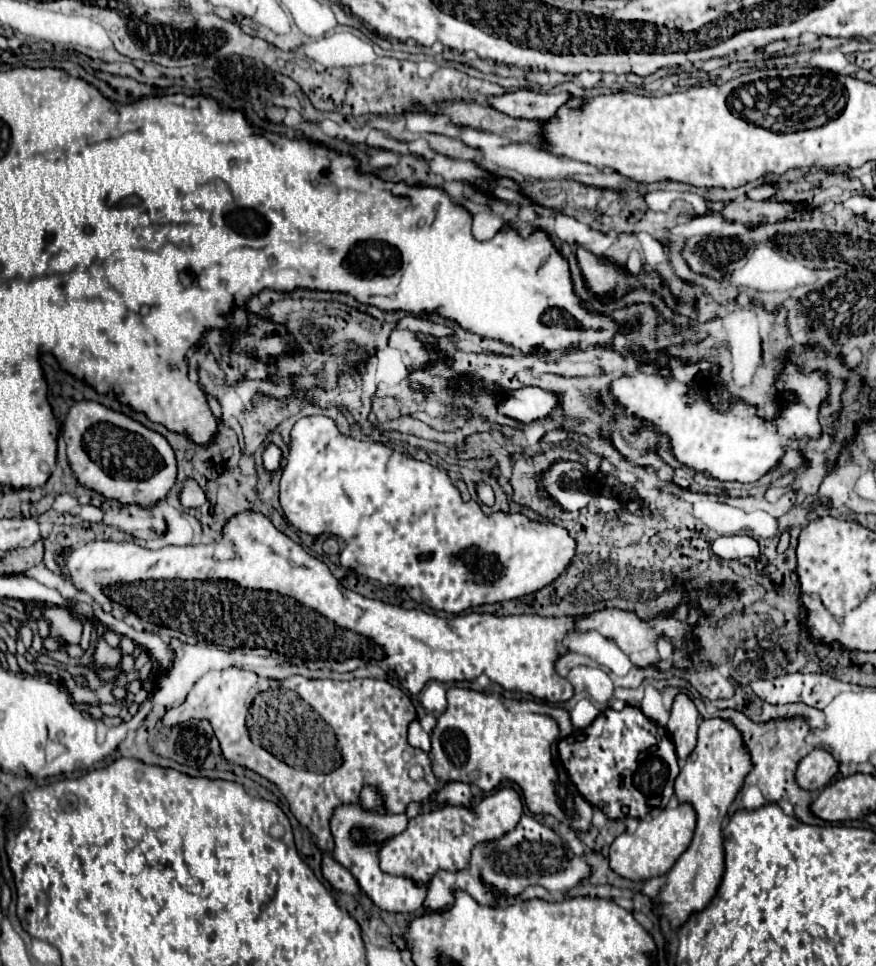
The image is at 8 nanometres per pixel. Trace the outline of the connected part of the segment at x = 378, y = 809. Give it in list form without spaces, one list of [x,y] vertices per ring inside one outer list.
[[[374,787],[362,789],[362,807],[364,807],[366,811],[372,811],[372,813],[384,813],[382,799],[378,797],[378,793],[376,793]]]

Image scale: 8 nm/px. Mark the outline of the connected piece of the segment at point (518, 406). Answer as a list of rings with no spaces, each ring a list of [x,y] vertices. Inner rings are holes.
[[[524,387],[508,391],[498,401],[498,413],[518,421],[532,423],[538,419],[548,419],[558,405],[558,395],[544,391],[540,387]]]

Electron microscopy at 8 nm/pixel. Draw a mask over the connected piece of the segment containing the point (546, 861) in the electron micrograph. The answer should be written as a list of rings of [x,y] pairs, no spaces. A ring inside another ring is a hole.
[[[522,815],[520,825],[514,831],[506,833],[500,841],[478,845],[472,853],[470,867],[466,871],[436,873],[434,879],[430,881],[430,887],[424,899],[424,909],[430,909],[430,911],[444,909],[448,903],[454,901],[454,891],[470,893],[480,905],[496,903],[496,895],[492,889],[508,891],[512,897],[522,893],[522,889],[526,889],[528,885],[542,885],[552,893],[566,893],[572,887],[580,885],[580,881],[588,879],[590,875],[592,875],[592,869],[586,863],[586,859],[574,855],[552,827],[546,827],[544,823],[536,821],[530,815]]]

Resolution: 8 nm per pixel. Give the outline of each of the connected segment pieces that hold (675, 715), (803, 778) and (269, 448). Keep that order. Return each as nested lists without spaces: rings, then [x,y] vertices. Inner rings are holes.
[[[678,693],[670,709],[670,721],[666,725],[666,731],[670,733],[676,753],[682,759],[688,757],[696,745],[698,721],[698,711],[692,699],[686,693]]]
[[[814,749],[800,761],[796,781],[798,785],[802,785],[802,789],[816,793],[824,789],[836,773],[838,773],[838,761],[828,751]]]
[[[274,443],[266,445],[264,453],[262,453],[262,467],[268,473],[274,473],[276,469],[280,469],[280,461],[282,461],[282,449]]]

